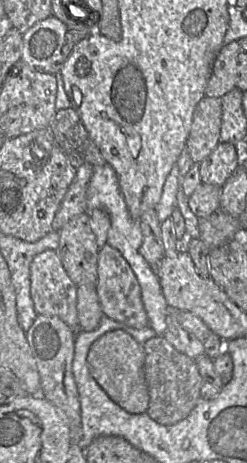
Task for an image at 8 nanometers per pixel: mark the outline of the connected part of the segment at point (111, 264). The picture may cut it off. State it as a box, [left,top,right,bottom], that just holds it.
[94,244,149,329]

